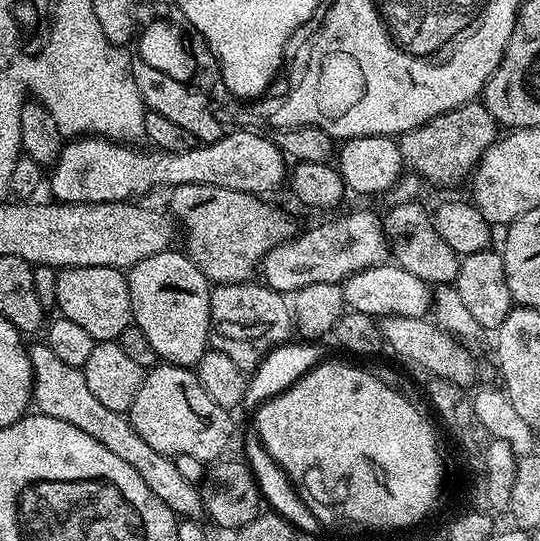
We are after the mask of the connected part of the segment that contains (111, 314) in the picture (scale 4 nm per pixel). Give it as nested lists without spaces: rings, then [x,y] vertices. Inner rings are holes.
[[[66,266],[58,273],[58,292],[56,293],[55,309],[59,317],[74,320],[86,332],[90,332],[93,340],[98,342],[115,342],[122,332],[133,325],[132,305],[130,304],[130,288],[128,276],[124,270],[115,270],[109,266]]]

